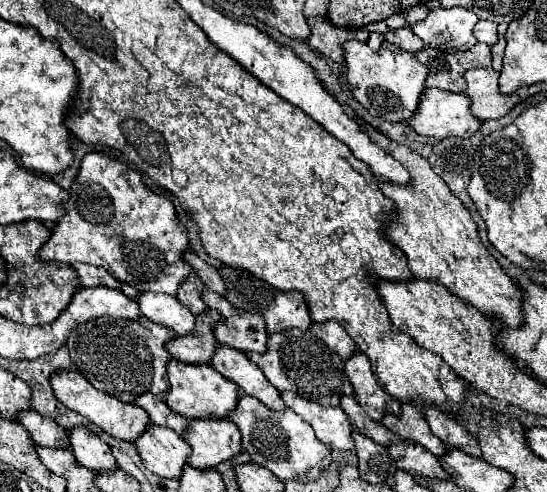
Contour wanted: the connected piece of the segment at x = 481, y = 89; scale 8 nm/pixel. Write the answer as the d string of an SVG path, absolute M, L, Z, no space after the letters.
M493 67L469 69L463 79L467 83L465 95L471 99L471 113L479 121L499 119L509 113L515 103L519 103L515 93L503 95L499 91L499 73Z

